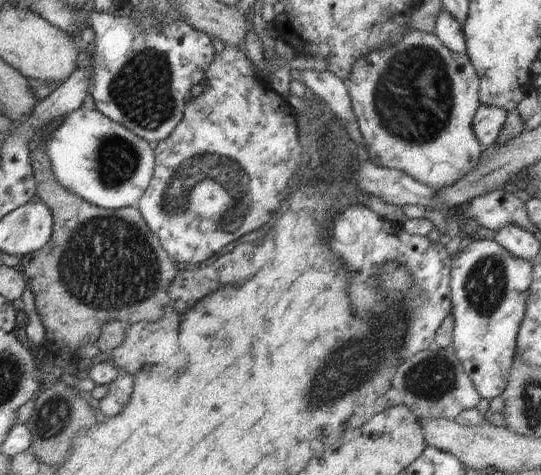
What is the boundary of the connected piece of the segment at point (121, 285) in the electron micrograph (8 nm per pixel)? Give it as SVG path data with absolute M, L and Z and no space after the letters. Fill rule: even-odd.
M35 133L28 142L30 163L36 180L36 193L52 212L54 220L51 238L47 244L35 252L22 256L23 274L27 276L36 311L52 344L51 352L56 356L59 340L75 352L75 342L96 343L101 336L104 325L113 321L121 321L129 325L140 322L154 323L164 317L168 303L168 290L178 275L179 266L173 268L171 257L163 250L157 236L151 232L142 214L135 207L107 210L79 198L74 192L63 188L53 174L46 144L41 140L42 133Z

